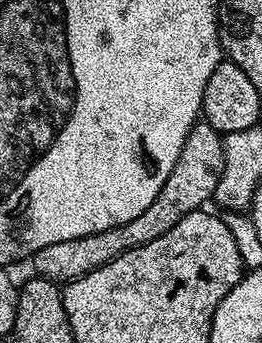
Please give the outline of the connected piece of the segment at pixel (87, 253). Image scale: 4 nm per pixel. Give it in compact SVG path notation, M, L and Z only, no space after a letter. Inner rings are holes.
M204 122L194 124L189 132L187 142L183 142L183 150L179 150L179 162L175 162L175 170L163 182L159 194L155 194L155 202L139 214L139 218L131 218L131 222L123 222L123 226L115 226L111 230L103 230L99 234L87 234L83 238L71 238L67 242L54 242L51 246L43 246L31 257L33 272L51 280L58 286L64 286L70 280L83 278L83 274L91 274L91 270L99 270L99 266L107 266L119 254L127 250L135 250L139 246L147 246L147 242L155 242L155 238L163 238L175 222L187 218L187 214L206 207L215 194L215 186L219 186L219 178L223 174L223 146L225 141L219 133Z

